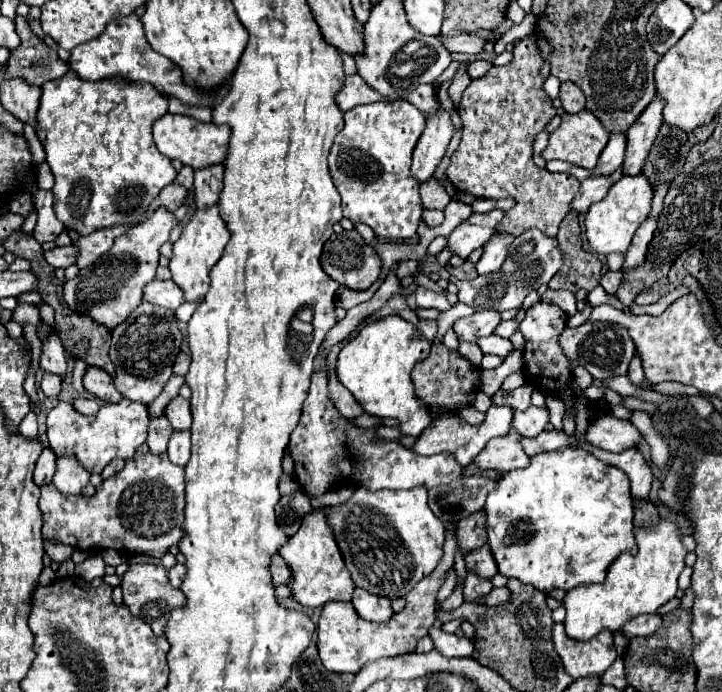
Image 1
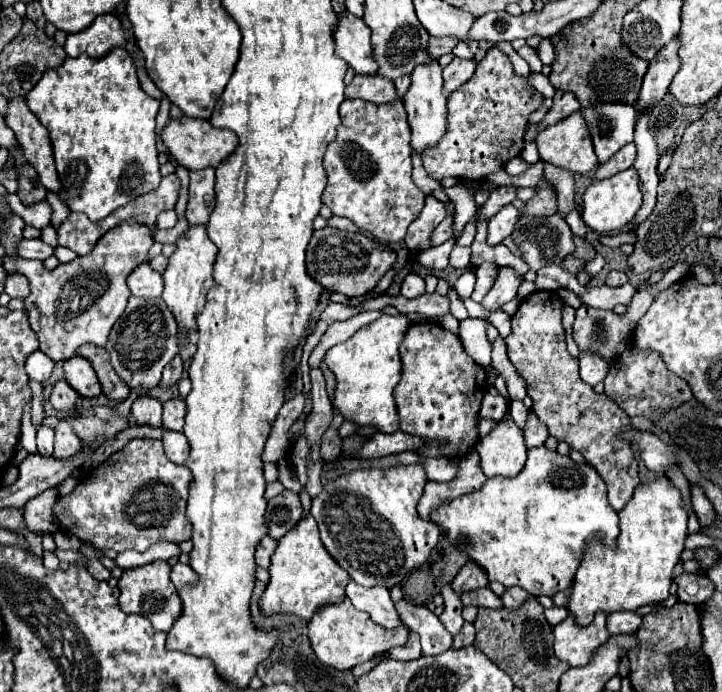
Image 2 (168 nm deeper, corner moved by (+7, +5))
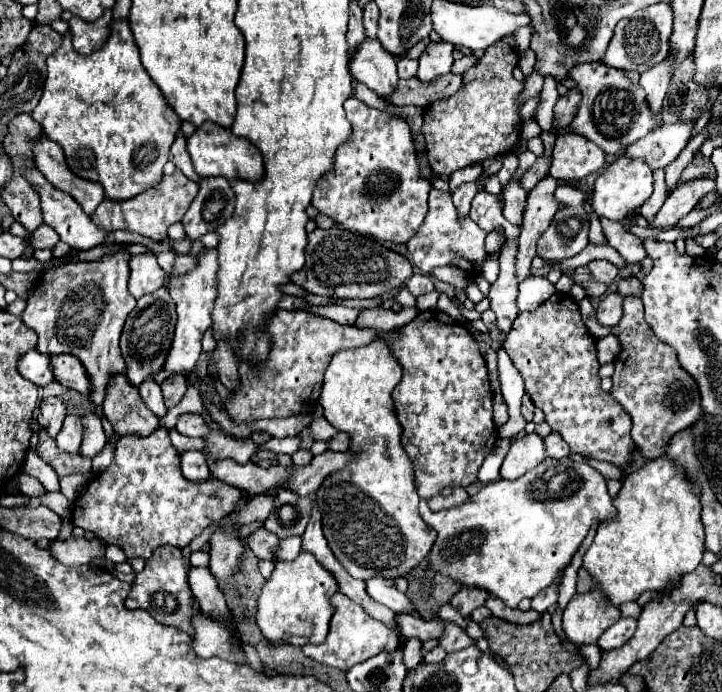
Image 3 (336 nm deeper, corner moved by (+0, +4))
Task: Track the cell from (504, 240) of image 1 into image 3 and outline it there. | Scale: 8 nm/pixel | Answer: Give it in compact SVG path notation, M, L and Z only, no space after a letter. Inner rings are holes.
M510 181L504 187L504 217L512 225L520 225L520 219L524 215L524 199L526 191L520 187L518 181Z

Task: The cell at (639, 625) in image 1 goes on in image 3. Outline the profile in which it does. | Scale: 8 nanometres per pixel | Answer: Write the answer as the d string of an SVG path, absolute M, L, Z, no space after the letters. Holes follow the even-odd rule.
M622 617L620 621L616 621L612 627L608 627L604 631L604 635L600 637L598 647L600 649L616 649L622 647L636 631L636 619L634 617Z

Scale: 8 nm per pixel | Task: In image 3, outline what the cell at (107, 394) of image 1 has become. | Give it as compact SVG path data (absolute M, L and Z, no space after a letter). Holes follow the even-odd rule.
M72 355L52 357L52 369L54 369L54 377L62 385L66 385L66 387L70 387L82 395L88 395L92 391L90 381L88 381L88 373L84 371L82 363L76 361Z

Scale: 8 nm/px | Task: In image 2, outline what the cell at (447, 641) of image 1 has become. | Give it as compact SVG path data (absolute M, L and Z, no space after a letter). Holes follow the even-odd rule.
M401 598L395 602L395 608L407 628L421 636L423 656L439 656L451 648L451 634L443 628L439 618L431 610L427 610L427 606L415 606Z

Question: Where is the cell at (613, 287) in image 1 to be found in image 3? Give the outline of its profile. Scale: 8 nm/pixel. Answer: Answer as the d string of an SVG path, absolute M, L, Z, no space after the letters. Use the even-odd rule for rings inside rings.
M626 277L626 279L618 279L618 293L620 295L638 295L642 291L642 283L636 277Z

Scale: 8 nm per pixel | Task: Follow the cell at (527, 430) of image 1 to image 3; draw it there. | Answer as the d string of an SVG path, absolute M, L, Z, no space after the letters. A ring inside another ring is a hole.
M552 431L548 437L544 437L544 449L546 449L546 455L554 457L554 459L570 455L568 445L562 441L562 437L556 431Z

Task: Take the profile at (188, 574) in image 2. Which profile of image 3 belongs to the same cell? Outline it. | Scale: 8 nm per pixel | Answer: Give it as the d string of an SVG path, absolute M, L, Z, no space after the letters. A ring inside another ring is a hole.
M192 567L188 571L188 585L202 611L212 613L212 617L230 617L224 595L206 567Z

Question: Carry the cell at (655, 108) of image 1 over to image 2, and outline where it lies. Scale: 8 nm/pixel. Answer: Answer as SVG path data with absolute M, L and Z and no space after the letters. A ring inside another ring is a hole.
M679 36L673 38L673 42L669 42L669 46L663 46L657 52L657 58L653 58L653 62L649 62L647 74L643 78L643 88L637 100L637 110L647 110L651 106L655 106L659 100L663 100L663 96L667 94L669 82L673 80L673 76L679 70L679 58L677 58L677 50L679 50Z

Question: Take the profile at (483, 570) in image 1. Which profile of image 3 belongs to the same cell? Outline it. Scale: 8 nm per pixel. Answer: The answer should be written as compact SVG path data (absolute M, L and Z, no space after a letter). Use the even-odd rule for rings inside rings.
M462 587L452 599L450 605L456 607L460 611L460 615L470 615L476 607L482 607L484 601L488 599L488 591L480 589L480 587Z

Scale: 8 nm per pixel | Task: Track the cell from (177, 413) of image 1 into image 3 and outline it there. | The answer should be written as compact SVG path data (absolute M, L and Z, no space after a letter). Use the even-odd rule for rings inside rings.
M184 413L184 415L180 415L178 423L176 423L176 429L178 429L180 435L186 435L186 437L208 435L208 427L204 423L204 417L196 415L196 413Z

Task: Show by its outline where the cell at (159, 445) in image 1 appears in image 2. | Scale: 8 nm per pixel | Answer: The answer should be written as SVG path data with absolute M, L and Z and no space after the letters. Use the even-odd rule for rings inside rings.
M149 394L139 396L133 406L131 406L131 414L137 418L139 424L149 424L159 428L161 426L161 402L151 398Z

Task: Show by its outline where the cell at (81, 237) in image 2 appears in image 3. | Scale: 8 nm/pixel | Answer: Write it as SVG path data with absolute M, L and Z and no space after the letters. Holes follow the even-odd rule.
M176 169L172 175L164 175L164 179L156 187L152 187L152 191L144 191L144 195L136 195L136 199L130 199L128 203L104 203L102 201L90 219L100 229L104 227L104 231L108 233L116 229L124 229L124 231L140 233L152 241L164 241L168 239L166 229L184 217L196 193L198 193L198 183L190 181L180 169Z

